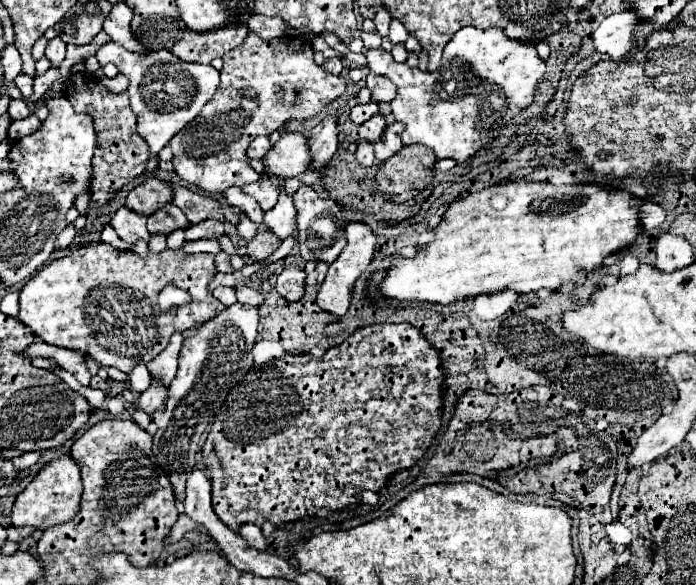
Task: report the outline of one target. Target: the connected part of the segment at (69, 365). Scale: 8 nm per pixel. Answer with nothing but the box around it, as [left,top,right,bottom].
[22,343,90,385]

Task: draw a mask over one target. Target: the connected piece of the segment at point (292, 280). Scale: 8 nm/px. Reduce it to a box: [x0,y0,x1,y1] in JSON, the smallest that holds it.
[276,265,306,301]

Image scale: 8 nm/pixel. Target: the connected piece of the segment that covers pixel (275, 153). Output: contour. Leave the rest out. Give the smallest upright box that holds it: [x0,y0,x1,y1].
[264,133,312,177]

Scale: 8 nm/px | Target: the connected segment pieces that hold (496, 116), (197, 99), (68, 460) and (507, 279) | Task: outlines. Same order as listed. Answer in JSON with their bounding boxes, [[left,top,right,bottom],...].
[[362,26,546,163],[96,41,220,155],[12,455,82,529],[378,181,640,305]]

